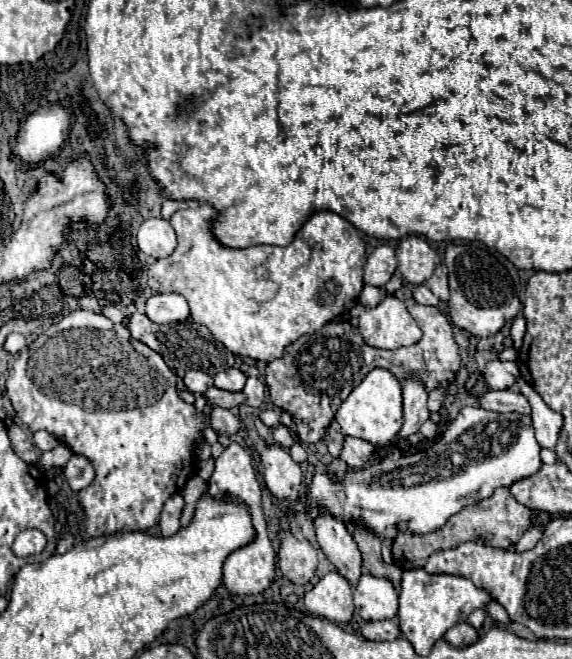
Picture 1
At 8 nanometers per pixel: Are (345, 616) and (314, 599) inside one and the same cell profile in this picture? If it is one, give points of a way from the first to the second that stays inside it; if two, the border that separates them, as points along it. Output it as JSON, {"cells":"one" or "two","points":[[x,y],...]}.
{"cells":"one","points":[[330,607]]}

